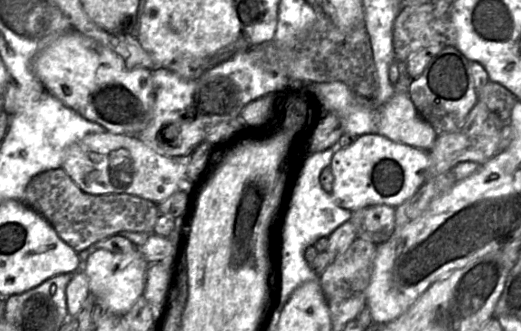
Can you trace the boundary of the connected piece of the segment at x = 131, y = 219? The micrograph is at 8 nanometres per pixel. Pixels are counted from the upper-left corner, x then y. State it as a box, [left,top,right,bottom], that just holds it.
[20,167,159,252]

